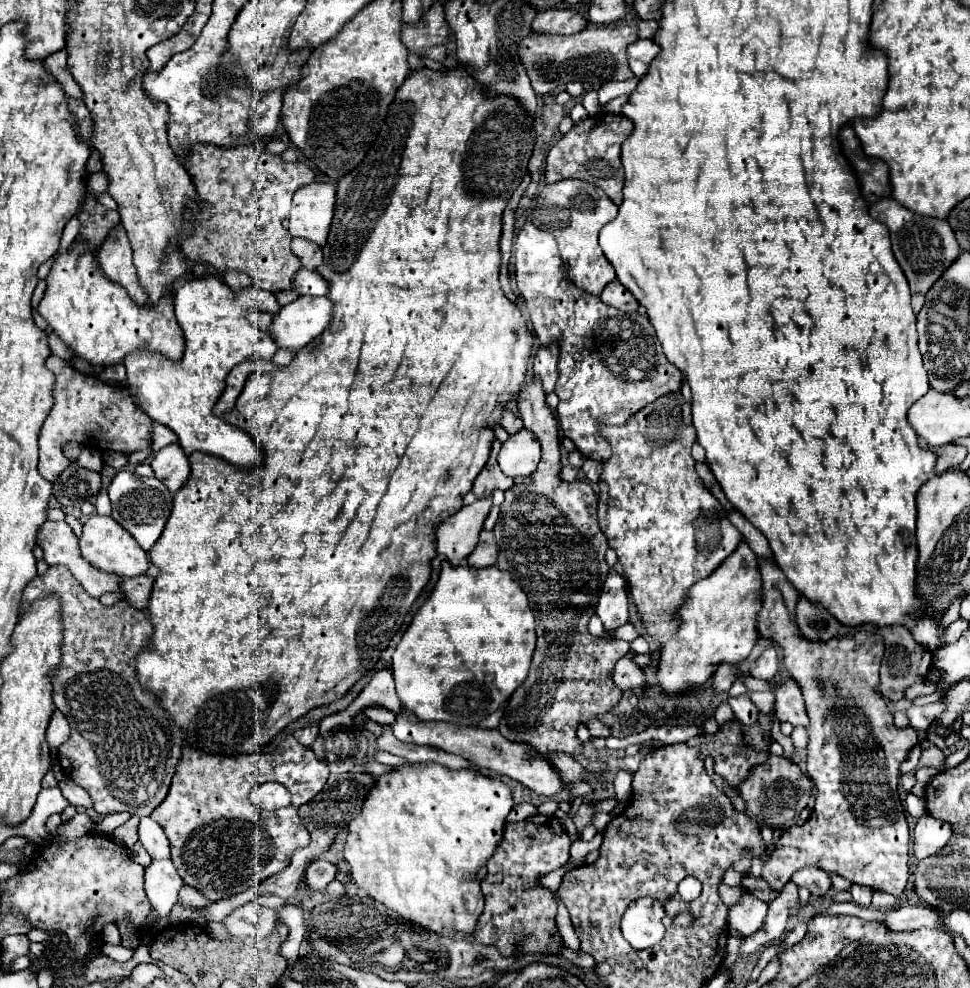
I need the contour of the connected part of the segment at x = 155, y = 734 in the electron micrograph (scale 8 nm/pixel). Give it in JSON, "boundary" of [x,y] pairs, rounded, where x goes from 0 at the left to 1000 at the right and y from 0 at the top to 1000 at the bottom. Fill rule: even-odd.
{"boundary":[[[52,573],[45,583],[37,583],[29,589],[21,609],[21,623],[25,623],[37,607],[45,603],[62,605],[62,619],[66,632],[64,648],[64,670],[52,682],[56,694],[56,713],[72,731],[72,747],[60,757],[60,769],[64,779],[85,796],[97,814],[97,820],[105,826],[118,822],[134,822],[136,826],[155,826],[163,818],[173,800],[188,763],[190,743],[159,706],[142,694],[138,680],[138,664],[151,654],[157,644],[157,632],[146,617],[138,617],[130,607],[122,607],[118,613],[105,613],[101,605],[89,601],[80,587],[66,573]]]}

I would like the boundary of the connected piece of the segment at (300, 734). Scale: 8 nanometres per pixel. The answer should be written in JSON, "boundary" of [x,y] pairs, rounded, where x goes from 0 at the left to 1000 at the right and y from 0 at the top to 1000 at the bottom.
{"boundary":[[[318,735],[318,737],[311,737],[307,741],[303,741],[303,747],[311,753],[311,755],[320,755],[328,745],[328,737],[326,735]]]}

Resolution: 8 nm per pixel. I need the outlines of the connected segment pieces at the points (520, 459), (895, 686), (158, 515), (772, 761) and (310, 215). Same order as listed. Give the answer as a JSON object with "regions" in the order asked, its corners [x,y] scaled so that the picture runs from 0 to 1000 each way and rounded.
{"regions":[[[[538,433],[532,439],[526,439],[513,457],[513,470],[520,480],[528,484],[544,484],[557,468],[557,449],[555,443]]],[[[915,634],[909,638],[909,642],[918,642],[918,646],[913,648],[913,662],[907,674],[907,700],[911,706],[926,711],[932,706],[932,700],[938,696],[938,692],[953,688],[955,678],[961,678],[961,662],[951,656],[932,634]]],[[[124,476],[118,482],[115,490],[111,492],[111,502],[115,506],[115,524],[124,532],[128,532],[128,536],[132,536],[148,557],[155,557],[159,549],[165,545],[169,530],[175,522],[177,504],[179,504],[177,498],[159,482],[144,484],[144,482],[138,482],[136,478]]],[[[794,765],[790,771],[777,775],[773,783],[759,796],[761,806],[769,812],[769,824],[781,834],[790,832],[796,838],[804,838],[812,834],[814,822],[825,822],[833,816],[835,800],[839,791],[823,777],[823,773],[814,771],[808,765]]],[[[324,184],[309,190],[303,196],[297,233],[301,241],[313,241],[332,249],[340,235],[340,225],[344,221],[346,188],[336,184]]]]}

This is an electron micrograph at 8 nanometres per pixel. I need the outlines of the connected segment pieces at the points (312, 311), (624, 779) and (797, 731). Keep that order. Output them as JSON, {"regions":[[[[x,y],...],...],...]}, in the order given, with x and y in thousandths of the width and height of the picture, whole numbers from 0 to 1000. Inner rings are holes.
{"regions":[[[[307,300],[282,320],[280,342],[289,352],[309,354],[340,332],[342,316],[338,300]]],[[[639,780],[636,783],[633,789],[633,799],[637,810],[637,815],[632,820],[634,824],[640,824],[643,821],[646,810],[652,803],[652,790],[653,783],[648,781]]],[[[821,735],[821,737],[816,739],[814,747],[816,747],[816,751],[819,751],[819,755],[821,755],[823,759],[831,757],[831,753],[833,753],[833,743],[831,743],[831,737],[827,737],[827,735]]]]}

